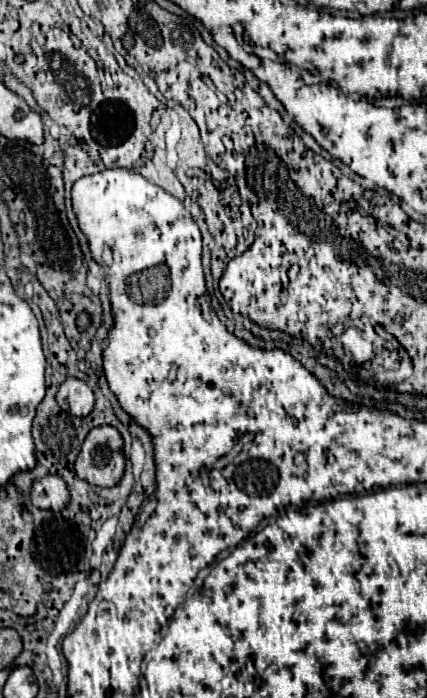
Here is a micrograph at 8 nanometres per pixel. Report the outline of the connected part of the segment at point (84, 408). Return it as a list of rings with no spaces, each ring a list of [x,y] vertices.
[[[66,378],[56,392],[56,402],[66,412],[72,412],[72,416],[84,418],[94,408],[94,392],[86,382],[78,378]]]

